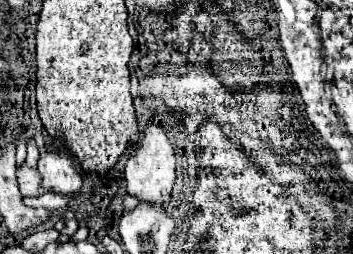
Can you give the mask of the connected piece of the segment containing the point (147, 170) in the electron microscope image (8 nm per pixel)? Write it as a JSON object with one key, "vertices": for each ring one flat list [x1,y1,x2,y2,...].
{"vertices":[[147,125,139,147,131,149,131,157,125,167,125,181,127,181,129,195,133,195,139,201,151,203,151,205,162,205,169,214,167,203,177,183,176,155,173,153,173,147,167,135,157,125]]}

